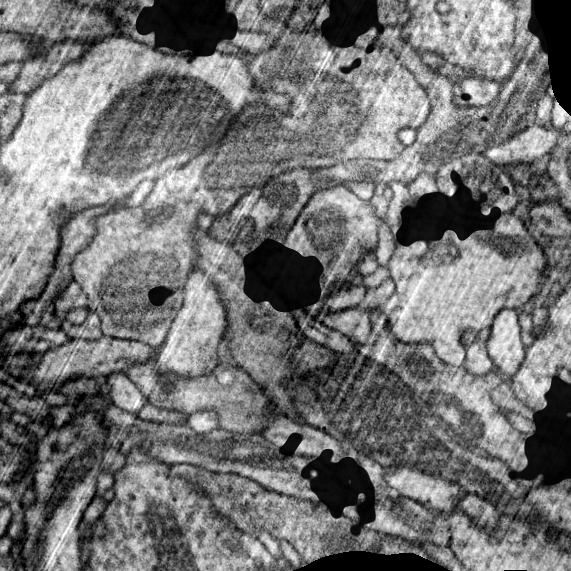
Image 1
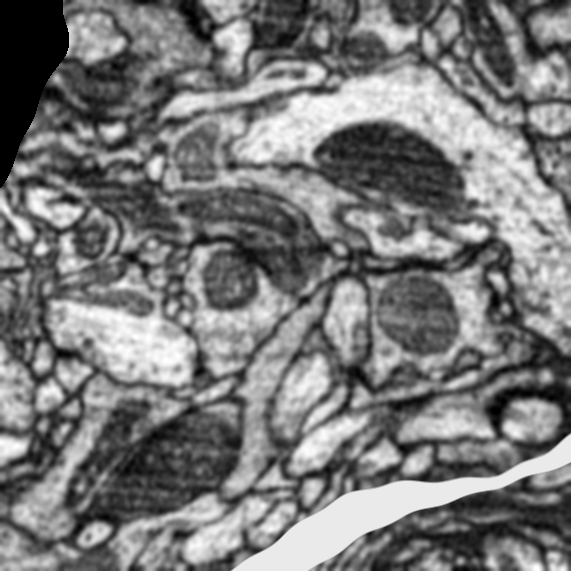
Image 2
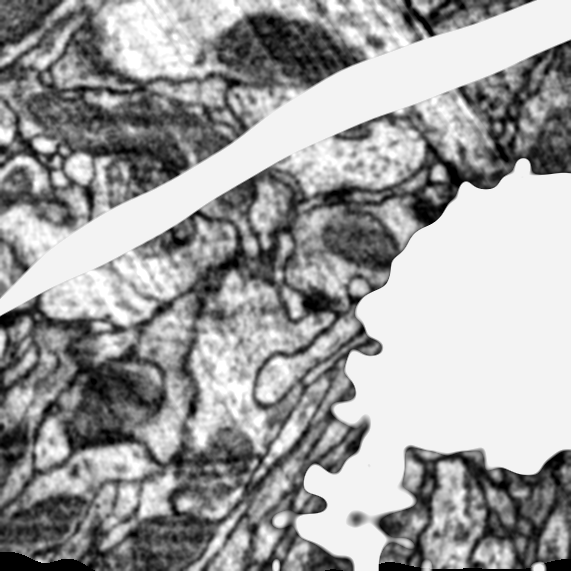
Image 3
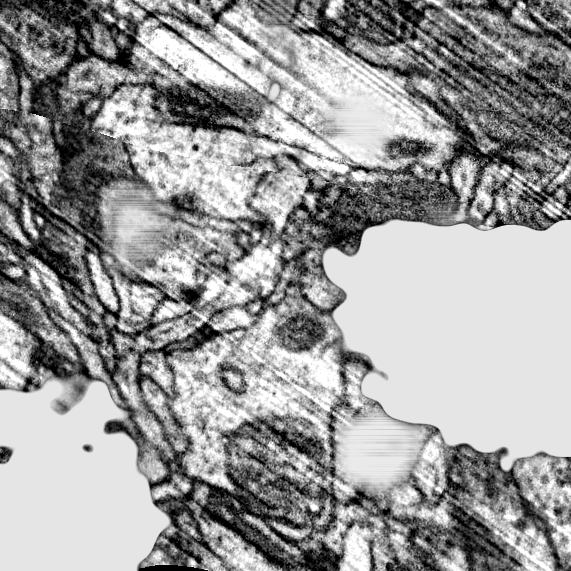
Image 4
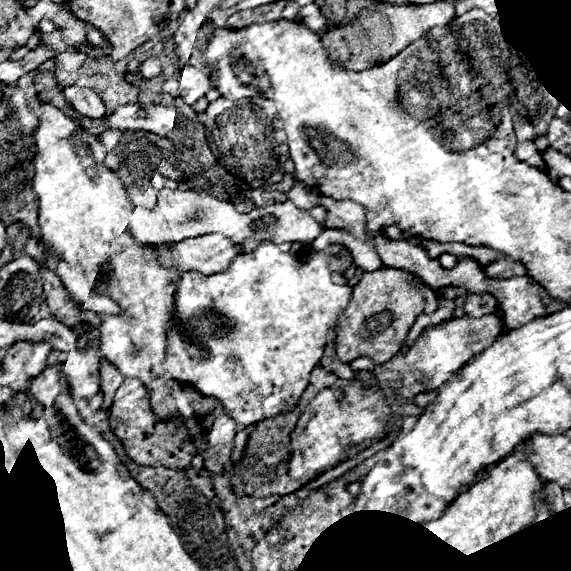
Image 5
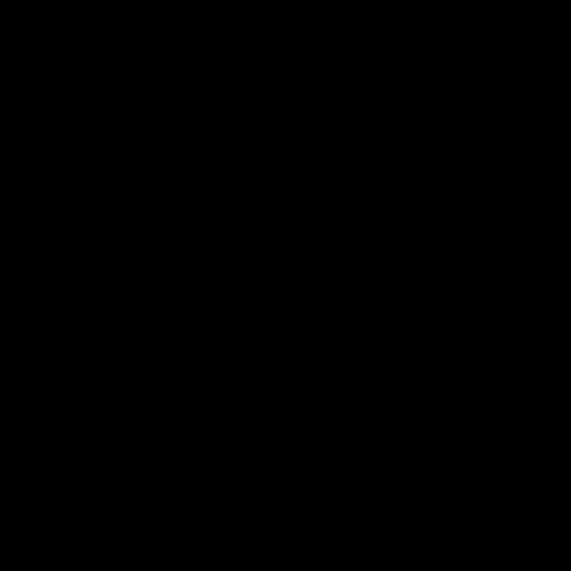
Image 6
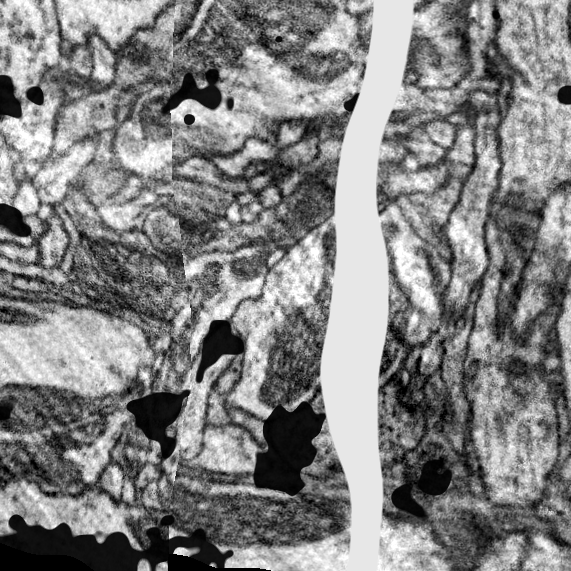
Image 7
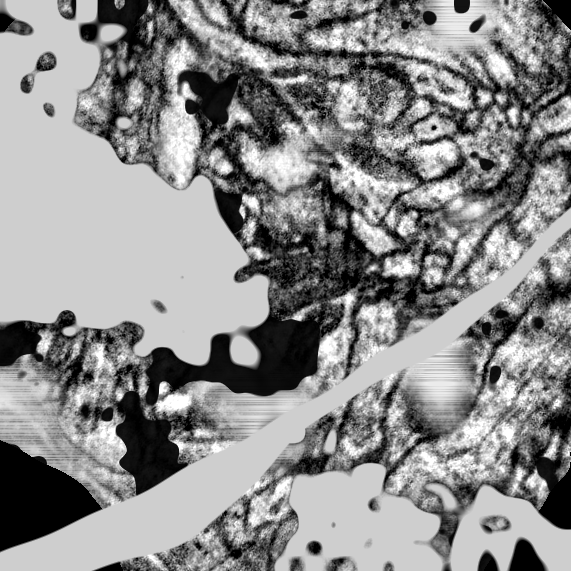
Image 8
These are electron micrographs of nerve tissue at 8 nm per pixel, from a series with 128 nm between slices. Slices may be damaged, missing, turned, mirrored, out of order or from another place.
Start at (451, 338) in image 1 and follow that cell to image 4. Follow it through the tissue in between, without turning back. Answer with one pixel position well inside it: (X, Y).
(293, 360)

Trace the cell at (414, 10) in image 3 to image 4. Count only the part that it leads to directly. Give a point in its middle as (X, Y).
(99, 40)

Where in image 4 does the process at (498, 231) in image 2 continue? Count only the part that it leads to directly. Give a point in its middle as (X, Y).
(303, 89)

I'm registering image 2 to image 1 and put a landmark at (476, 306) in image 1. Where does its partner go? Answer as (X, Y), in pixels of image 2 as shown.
(77, 339)

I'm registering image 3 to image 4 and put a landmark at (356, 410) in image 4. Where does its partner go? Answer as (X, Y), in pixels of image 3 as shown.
(143, 375)

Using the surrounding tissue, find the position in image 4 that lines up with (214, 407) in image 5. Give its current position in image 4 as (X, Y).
(141, 74)

